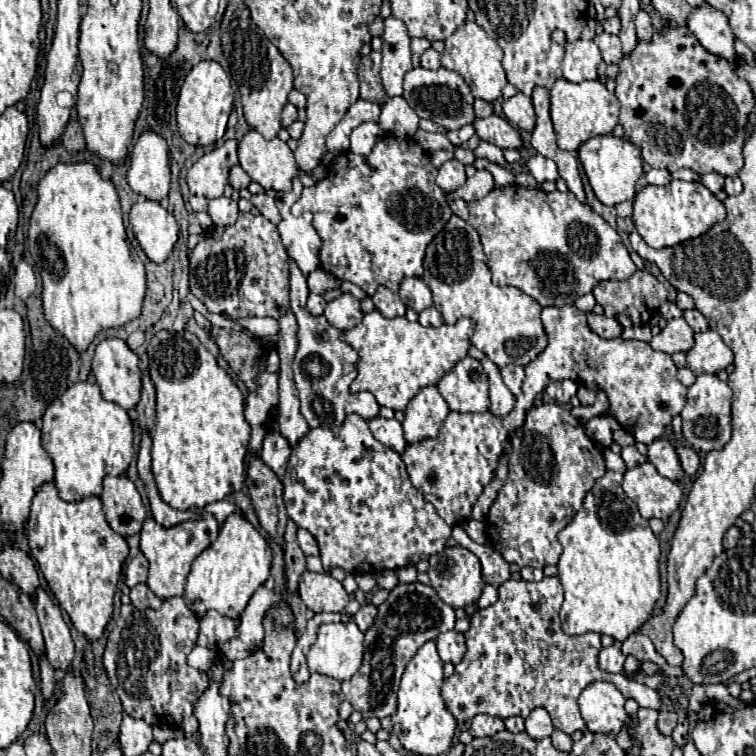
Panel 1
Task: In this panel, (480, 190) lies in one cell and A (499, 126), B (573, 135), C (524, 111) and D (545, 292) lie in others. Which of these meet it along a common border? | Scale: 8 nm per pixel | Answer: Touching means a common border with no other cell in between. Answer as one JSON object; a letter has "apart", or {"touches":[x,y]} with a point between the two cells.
{"A":"apart","B":"apart","C":"apart","D":{"touches":[482,196]}}

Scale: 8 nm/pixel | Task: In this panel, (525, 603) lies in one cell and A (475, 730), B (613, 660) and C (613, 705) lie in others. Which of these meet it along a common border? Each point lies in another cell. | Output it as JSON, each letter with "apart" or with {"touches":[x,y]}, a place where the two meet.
{"A":{"touches":[487,714]},"B":{"touches":[605,670]},"C":{"touches":[588,686]}}

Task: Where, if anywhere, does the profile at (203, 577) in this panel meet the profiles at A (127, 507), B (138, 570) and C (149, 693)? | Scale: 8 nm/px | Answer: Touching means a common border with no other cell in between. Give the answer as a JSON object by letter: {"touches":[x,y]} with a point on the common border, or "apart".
{"A":"apart","B":"apart","C":{"touches":[189,608]}}

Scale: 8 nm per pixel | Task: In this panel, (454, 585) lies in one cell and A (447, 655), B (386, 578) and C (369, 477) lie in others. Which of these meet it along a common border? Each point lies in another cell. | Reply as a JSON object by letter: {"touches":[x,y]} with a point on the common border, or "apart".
{"A":"apart","B":"apart","C":{"touches":[436,552]}}

